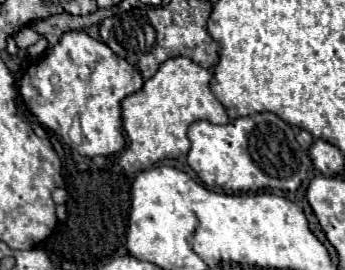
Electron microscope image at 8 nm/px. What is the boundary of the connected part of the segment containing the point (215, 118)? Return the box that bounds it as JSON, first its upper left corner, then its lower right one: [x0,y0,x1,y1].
[117,57,227,173]

